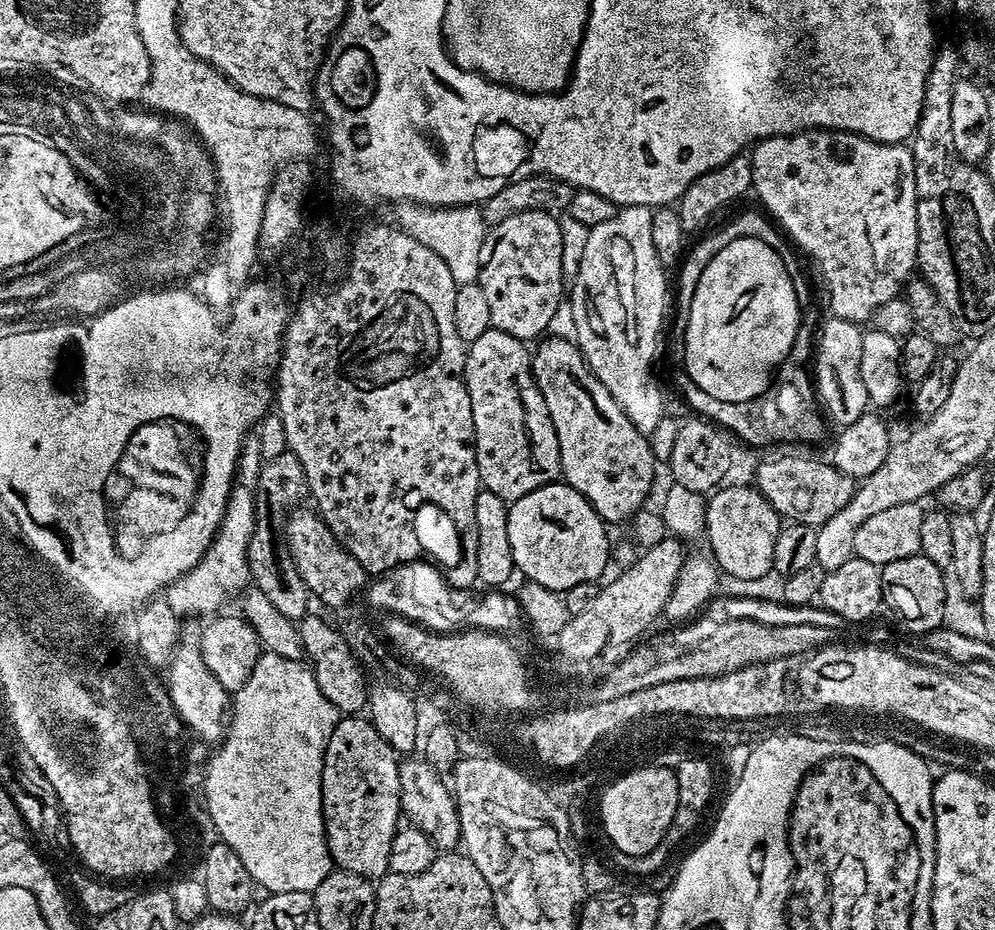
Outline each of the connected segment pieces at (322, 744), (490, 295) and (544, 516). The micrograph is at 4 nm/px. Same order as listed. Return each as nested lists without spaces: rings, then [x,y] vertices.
[[[265,651],[258,658],[250,678],[238,689],[230,700],[230,719],[226,724],[226,735],[222,743],[215,749],[212,761],[204,772],[204,788],[202,788],[203,807],[212,819],[216,829],[215,835],[226,836],[235,844],[236,851],[243,855],[242,864],[252,875],[255,883],[268,888],[269,893],[274,892],[310,892],[315,893],[316,887],[326,878],[329,872],[333,871],[334,861],[328,852],[328,839],[324,837],[324,807],[322,806],[322,766],[326,746],[330,742],[330,734],[334,730],[338,719],[338,711],[322,690],[318,688],[311,671],[299,660],[287,660],[279,657],[278,654]]]
[[[538,209],[511,214],[487,229],[482,257],[478,282],[486,293],[492,327],[525,342],[543,337],[560,308],[560,299],[566,296],[559,219],[551,211]]]
[[[553,482],[542,486],[538,490],[534,490],[530,494],[526,494],[522,498],[511,501],[508,510],[508,529],[510,530],[510,550],[514,550],[514,562],[517,569],[522,573],[525,572],[525,577],[528,580],[538,582],[542,586],[546,586],[550,590],[558,593],[567,592],[570,586],[578,586],[579,584],[590,584],[599,581],[599,576],[608,568],[608,532],[605,521],[600,519],[598,513],[590,506],[590,502],[582,494],[578,494],[578,490],[574,490],[569,484],[563,482]]]

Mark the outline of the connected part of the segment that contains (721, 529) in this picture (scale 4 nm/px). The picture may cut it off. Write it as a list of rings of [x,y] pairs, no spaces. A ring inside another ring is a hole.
[[[721,487],[707,497],[708,509],[704,515],[706,541],[712,547],[711,559],[715,565],[727,574],[734,574],[737,578],[760,578],[762,574],[773,569],[774,542],[778,538],[782,527],[782,517],[776,513],[774,506],[766,502],[766,498],[755,487],[728,488]]]

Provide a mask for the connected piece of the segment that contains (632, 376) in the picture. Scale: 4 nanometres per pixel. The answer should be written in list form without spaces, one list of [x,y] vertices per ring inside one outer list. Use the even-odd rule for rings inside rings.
[[[646,206],[621,207],[610,218],[610,222],[602,222],[588,229],[586,251],[582,253],[582,266],[576,279],[570,284],[570,300],[572,296],[572,324],[576,327],[574,343],[584,355],[588,369],[610,390],[610,394],[618,402],[618,406],[634,422],[634,426],[642,433],[649,433],[658,426],[665,416],[664,396],[652,377],[652,363],[656,360],[656,343],[661,343],[660,327],[664,324],[664,307],[670,304],[666,269],[660,264],[658,254],[654,250],[654,238],[650,235],[650,222],[653,209]]]

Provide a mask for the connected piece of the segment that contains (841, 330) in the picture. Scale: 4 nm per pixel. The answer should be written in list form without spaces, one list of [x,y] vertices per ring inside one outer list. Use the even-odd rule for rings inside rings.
[[[832,316],[819,325],[818,335],[814,340],[814,396],[819,407],[824,407],[823,415],[840,428],[850,426],[850,422],[862,418],[862,414],[870,408],[866,386],[862,386],[860,373],[863,337],[861,325],[855,324],[853,320]]]

